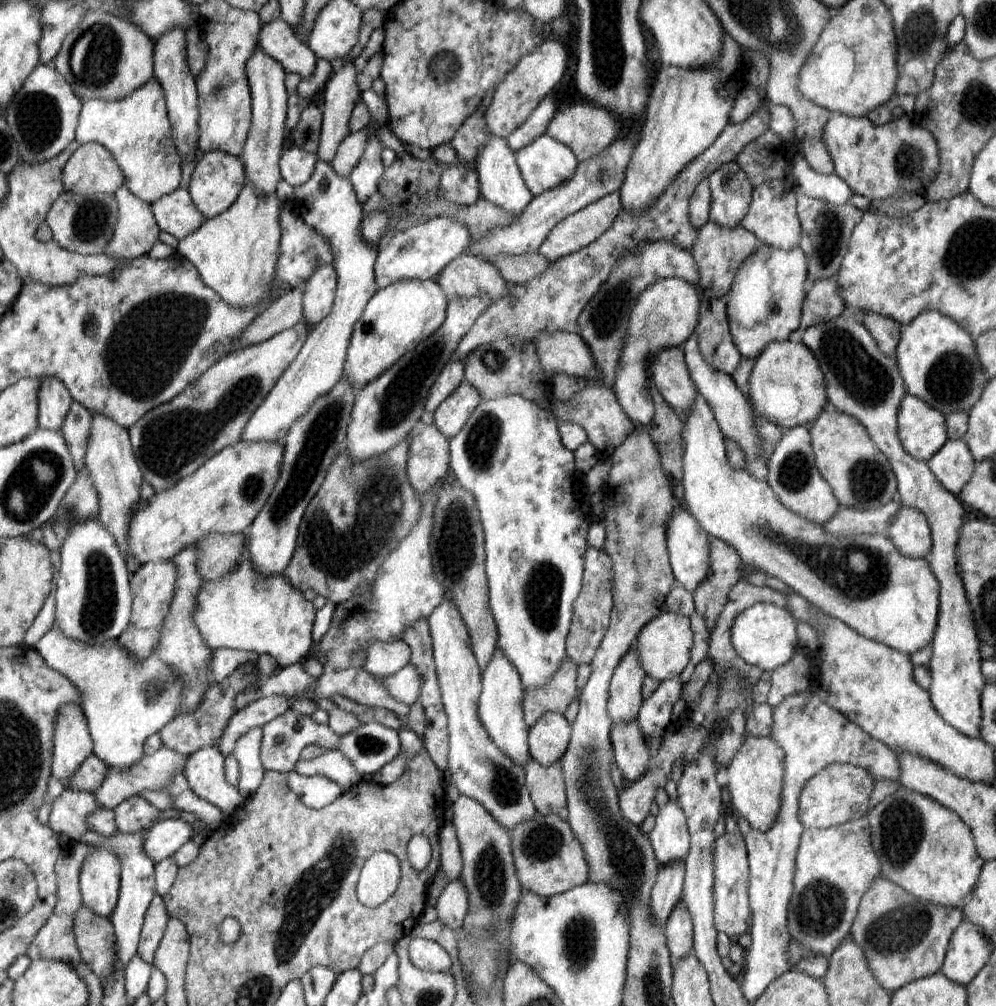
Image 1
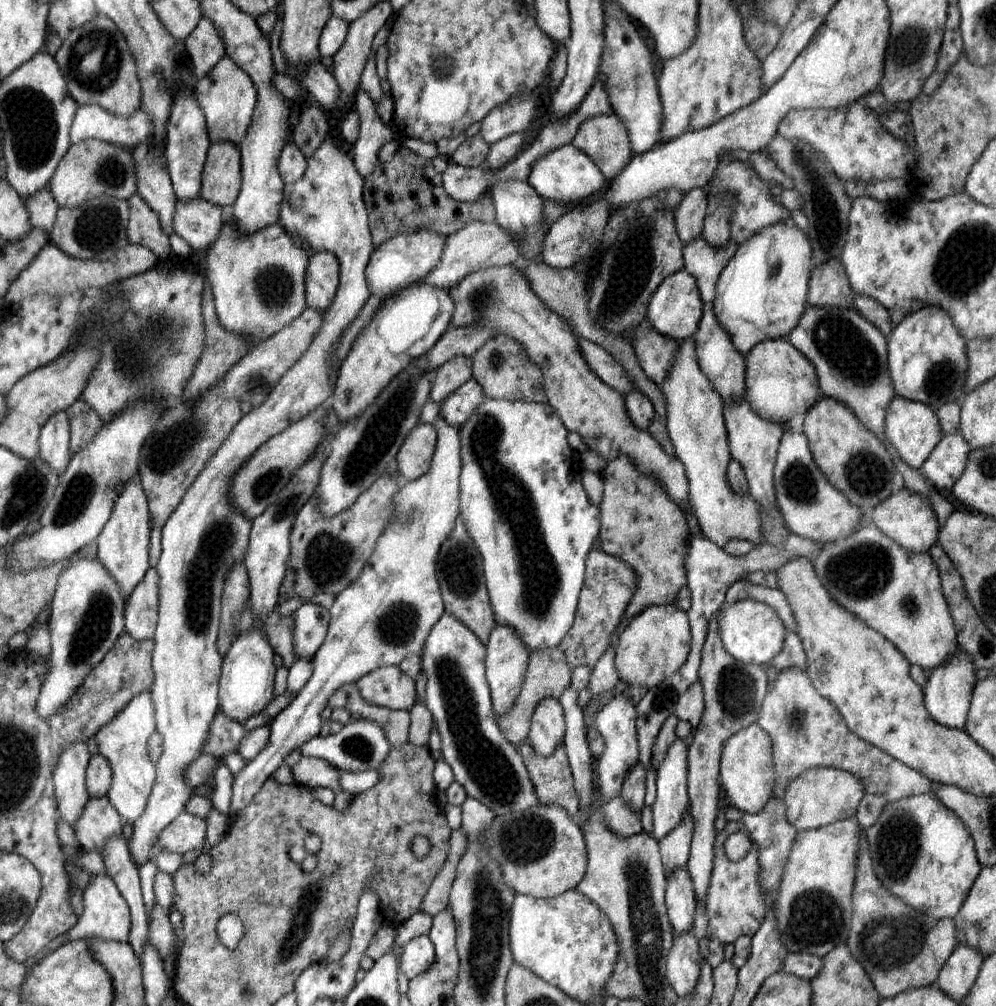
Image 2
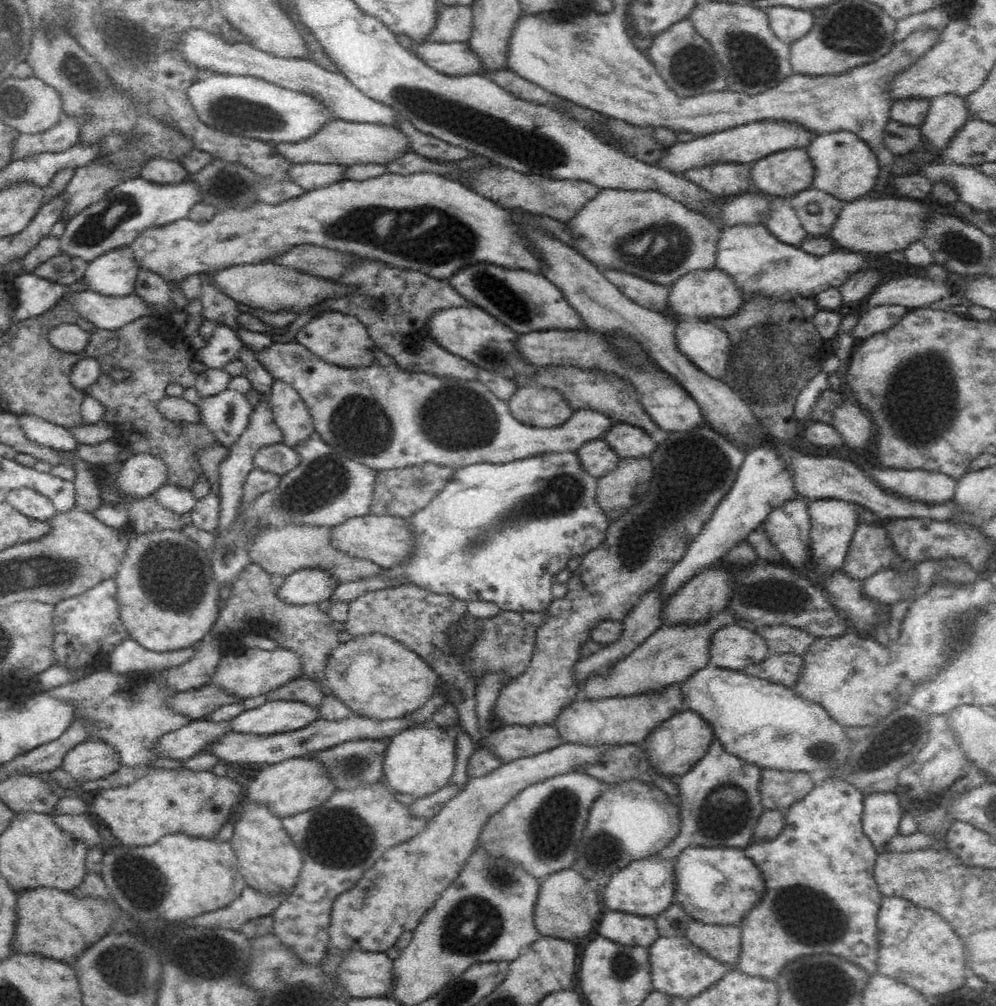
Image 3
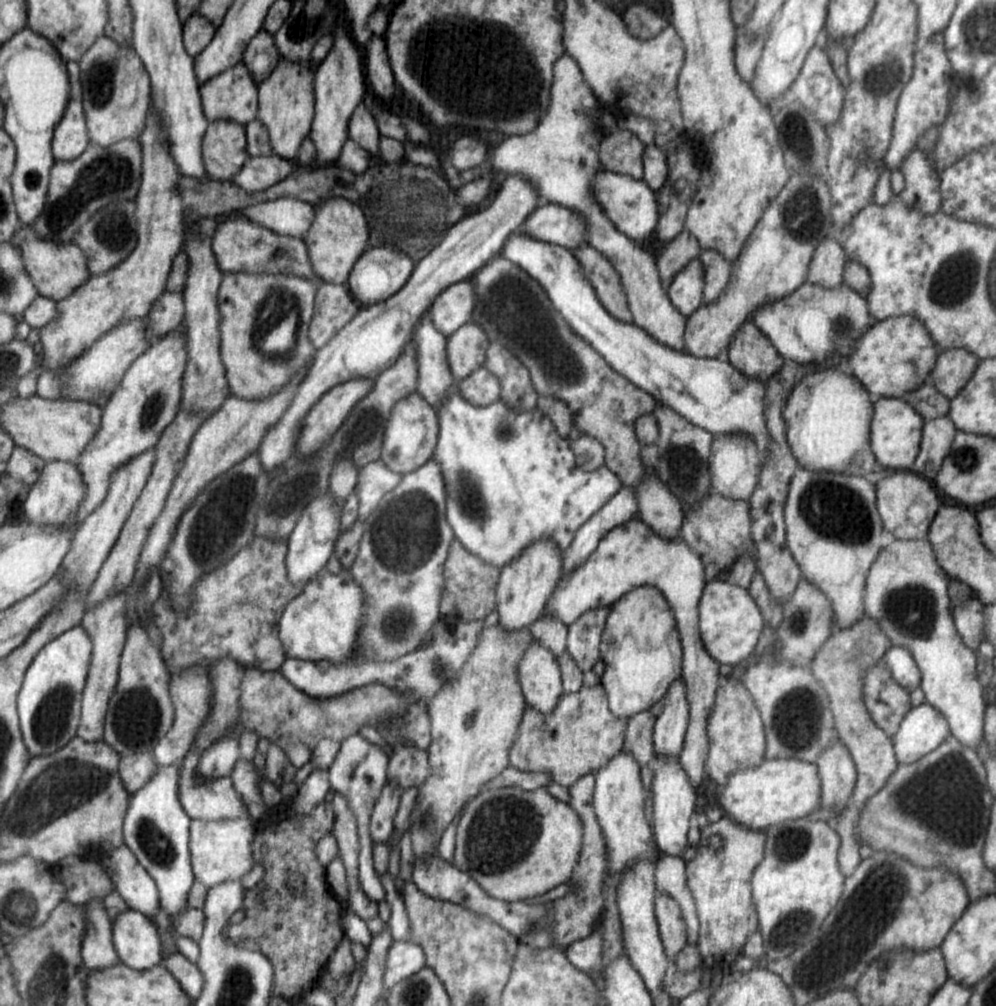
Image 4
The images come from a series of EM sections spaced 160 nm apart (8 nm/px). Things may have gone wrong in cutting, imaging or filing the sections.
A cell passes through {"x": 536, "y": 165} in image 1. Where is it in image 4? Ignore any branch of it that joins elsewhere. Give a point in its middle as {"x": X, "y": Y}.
{"x": 631, "y": 206}

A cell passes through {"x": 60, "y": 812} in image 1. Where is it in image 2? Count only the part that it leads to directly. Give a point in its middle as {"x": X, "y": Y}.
{"x": 99, "y": 820}

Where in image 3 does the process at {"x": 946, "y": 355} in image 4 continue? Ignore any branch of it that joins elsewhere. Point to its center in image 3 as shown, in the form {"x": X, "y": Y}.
{"x": 723, "y": 944}

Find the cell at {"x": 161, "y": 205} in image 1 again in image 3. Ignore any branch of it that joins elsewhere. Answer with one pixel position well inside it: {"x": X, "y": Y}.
{"x": 721, "y": 180}

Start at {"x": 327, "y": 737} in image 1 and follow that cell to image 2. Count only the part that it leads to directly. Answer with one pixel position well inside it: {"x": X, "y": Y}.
{"x": 388, "y": 613}

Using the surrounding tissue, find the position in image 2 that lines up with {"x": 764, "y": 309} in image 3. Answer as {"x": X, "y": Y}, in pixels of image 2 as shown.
{"x": 356, "y": 206}

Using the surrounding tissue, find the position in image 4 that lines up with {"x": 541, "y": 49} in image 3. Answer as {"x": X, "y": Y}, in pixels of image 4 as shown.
{"x": 59, "y": 378}

